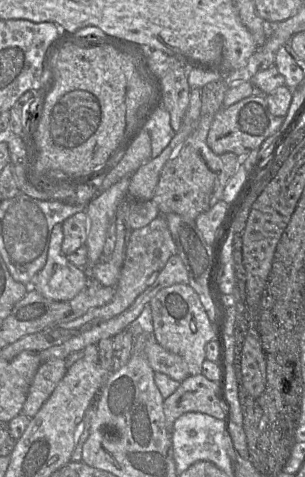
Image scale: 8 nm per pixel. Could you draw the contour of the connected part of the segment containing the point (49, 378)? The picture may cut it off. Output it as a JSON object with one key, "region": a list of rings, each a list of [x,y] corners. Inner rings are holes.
{"region":[[[53,359],[42,362],[29,387],[21,413],[34,417],[66,373],[66,361]]]}

